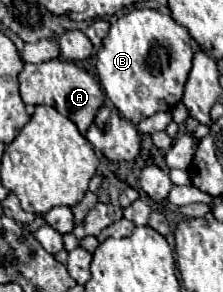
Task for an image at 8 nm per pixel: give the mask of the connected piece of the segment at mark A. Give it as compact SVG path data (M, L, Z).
M60 58L40 62L40 64L24 64L24 70L20 72L18 82L20 82L20 96L26 106L46 104L56 108L62 116L70 118L82 134L86 134L96 112L104 106L104 92L100 84L88 72L80 70L76 64Z

